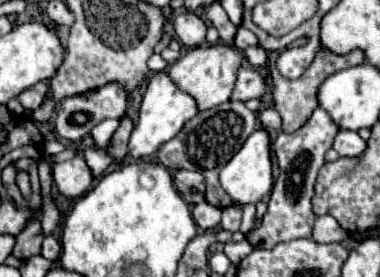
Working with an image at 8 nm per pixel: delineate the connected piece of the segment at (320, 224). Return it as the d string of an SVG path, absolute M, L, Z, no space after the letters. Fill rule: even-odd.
M322 215L316 219L312 229L312 239L316 243L338 243L344 241L348 233L338 225L338 221L332 215Z

